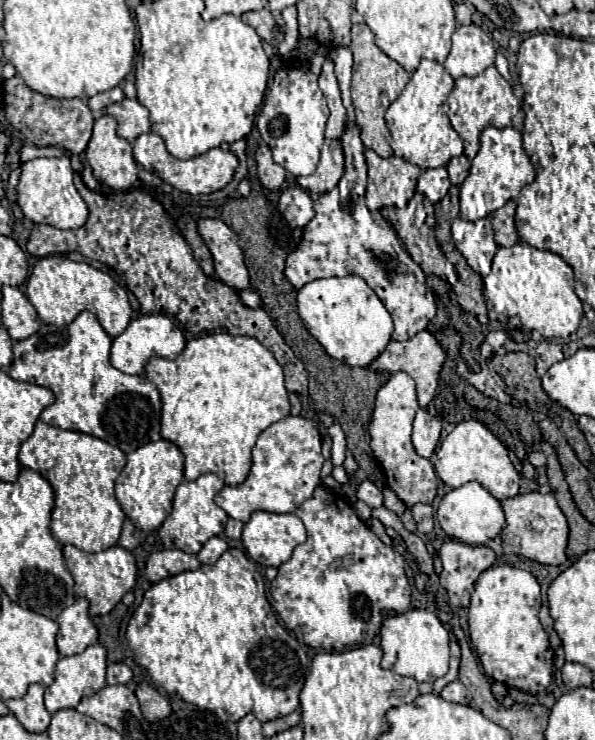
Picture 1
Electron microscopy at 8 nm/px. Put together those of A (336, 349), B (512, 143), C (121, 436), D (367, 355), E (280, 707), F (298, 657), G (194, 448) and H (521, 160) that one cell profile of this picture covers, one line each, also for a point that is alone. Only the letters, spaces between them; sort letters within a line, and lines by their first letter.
A D
B H
C
E F
G

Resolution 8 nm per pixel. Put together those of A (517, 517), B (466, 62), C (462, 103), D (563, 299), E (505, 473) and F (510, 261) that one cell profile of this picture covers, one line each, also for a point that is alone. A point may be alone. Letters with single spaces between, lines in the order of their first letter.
A
B
C
D F
E

